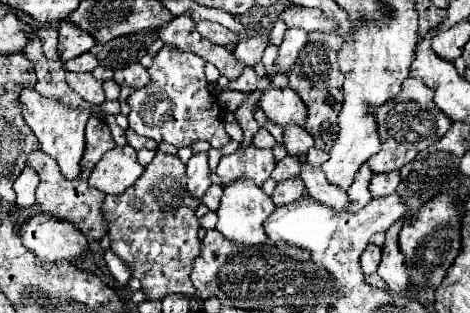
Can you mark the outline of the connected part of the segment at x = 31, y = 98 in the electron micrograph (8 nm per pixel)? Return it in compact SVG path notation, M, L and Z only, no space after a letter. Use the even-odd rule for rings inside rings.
M24 89L20 99L24 103L24 111L22 111L24 121L38 139L38 151L56 159L58 165L60 165L60 171L66 179L76 179L82 171L80 161L82 161L82 155L86 151L84 127L86 127L86 121L90 117L90 111L74 111L66 105L60 105L56 101L50 101L46 97L42 97L34 89Z

